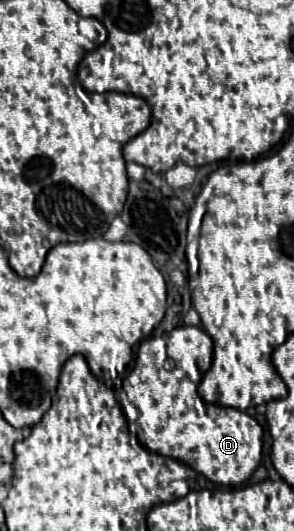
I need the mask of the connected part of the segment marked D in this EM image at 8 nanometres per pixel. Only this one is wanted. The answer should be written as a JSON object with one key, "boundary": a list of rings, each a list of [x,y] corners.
{"boundary":[[[181,325],[175,327],[171,333],[163,333],[161,337],[149,337],[141,341],[135,367],[123,379],[119,403],[123,407],[130,433],[149,451],[173,457],[189,465],[191,469],[203,473],[209,481],[217,485],[241,485],[261,464],[263,443],[266,441],[264,430],[247,413],[233,407],[221,407],[215,403],[205,402],[197,395],[197,387],[204,373],[209,371],[211,361],[213,339],[209,339],[207,331],[201,327]]]}

